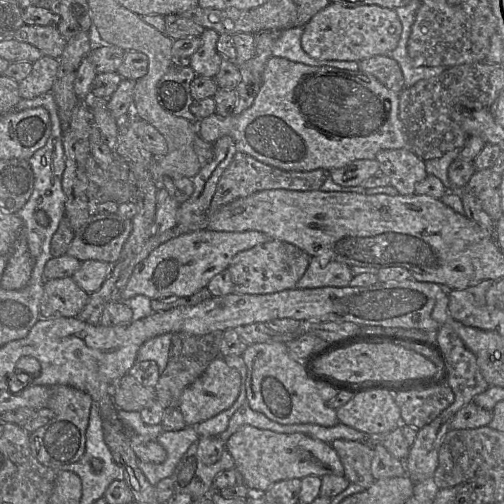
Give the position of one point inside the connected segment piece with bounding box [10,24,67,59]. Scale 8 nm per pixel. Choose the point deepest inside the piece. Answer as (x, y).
(47, 39)

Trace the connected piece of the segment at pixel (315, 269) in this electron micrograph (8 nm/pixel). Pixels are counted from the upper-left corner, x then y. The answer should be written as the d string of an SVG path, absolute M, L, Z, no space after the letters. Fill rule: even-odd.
M311 257L304 275L297 282L297 288L344 287L353 278L350 267L342 262Z

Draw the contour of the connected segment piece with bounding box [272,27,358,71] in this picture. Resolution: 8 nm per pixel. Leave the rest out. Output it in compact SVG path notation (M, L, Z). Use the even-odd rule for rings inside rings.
M303 27L284 29L276 34L272 47L274 57L286 58L293 62L309 66L328 66L343 70L357 71L358 64L355 61L316 60L310 57L301 46Z

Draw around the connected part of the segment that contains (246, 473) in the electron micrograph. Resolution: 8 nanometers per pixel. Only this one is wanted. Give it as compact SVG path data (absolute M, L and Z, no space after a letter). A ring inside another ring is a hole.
M246 425L229 437L225 448L234 460L235 469L243 476L244 485L256 495L263 495L280 480L345 474L341 459L330 443L301 432L279 433Z

